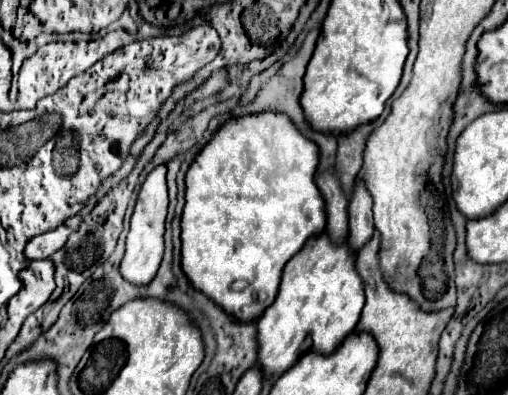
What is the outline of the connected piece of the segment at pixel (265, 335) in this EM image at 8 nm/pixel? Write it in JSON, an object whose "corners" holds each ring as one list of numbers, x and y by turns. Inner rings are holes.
{"corners":[[323,230,321,234,315,234,313,240,305,244,305,250,297,254,297,258,291,258,285,264,279,294,275,302,261,314,257,320,257,340,259,340,259,364,265,372,265,376,281,376,285,370,289,370,305,352,317,350,321,354,331,354,347,334,355,330,355,324,359,322,359,314,365,304,365,292,361,276,355,270,357,256,351,250,349,242,333,242,329,234]]}

